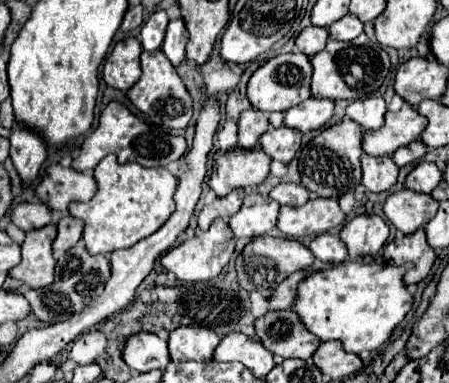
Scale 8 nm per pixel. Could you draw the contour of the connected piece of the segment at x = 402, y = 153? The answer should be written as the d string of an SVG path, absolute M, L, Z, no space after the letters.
M416 140L416 142L412 142L410 146L402 146L400 150L396 150L396 152L392 154L392 160L396 162L396 166L402 168L402 166L406 166L406 164L410 164L410 162L420 160L424 154L426 154L426 148L424 148L422 140Z

